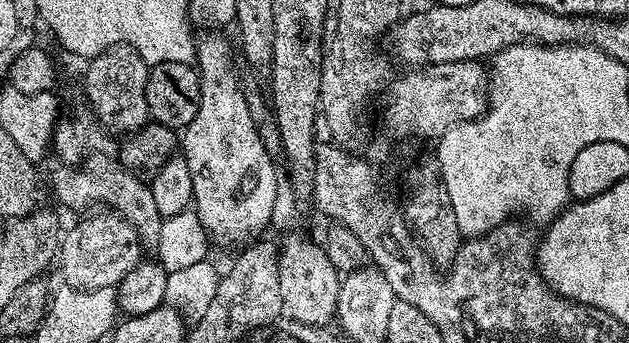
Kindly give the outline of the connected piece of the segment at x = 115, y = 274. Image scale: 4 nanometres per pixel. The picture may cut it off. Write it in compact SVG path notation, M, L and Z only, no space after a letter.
M94 211L91 217L83 219L79 225L63 232L60 237L60 248L56 254L57 268L62 268L62 277L67 286L72 289L114 289L136 267L136 263L143 260L143 242L139 241L138 233L123 217L113 211Z

